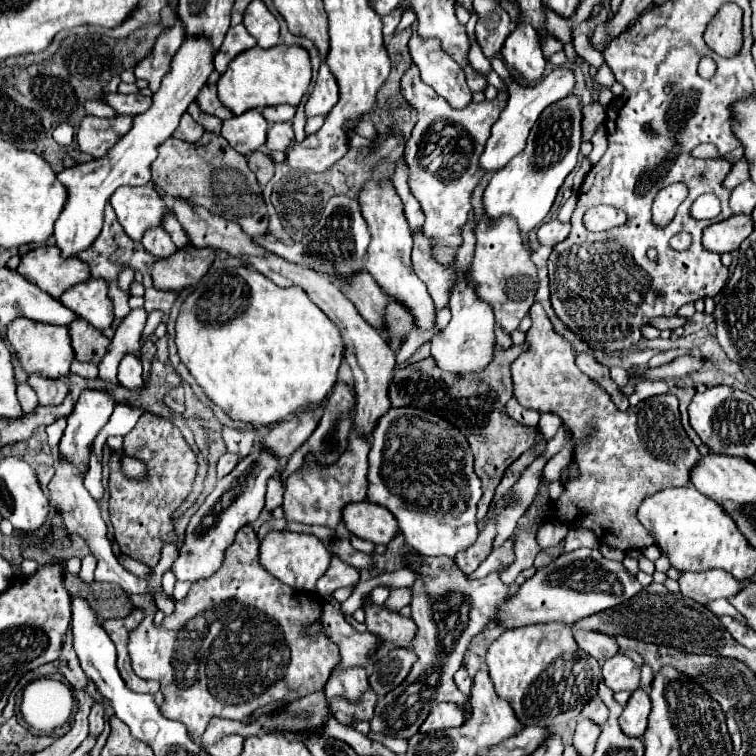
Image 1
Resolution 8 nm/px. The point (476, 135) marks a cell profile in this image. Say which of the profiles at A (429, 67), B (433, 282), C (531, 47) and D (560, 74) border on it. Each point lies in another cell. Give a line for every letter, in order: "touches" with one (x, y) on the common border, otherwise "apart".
A: touches (437, 92)
B: touches (434, 245)
C: apart
D: touches (490, 129)

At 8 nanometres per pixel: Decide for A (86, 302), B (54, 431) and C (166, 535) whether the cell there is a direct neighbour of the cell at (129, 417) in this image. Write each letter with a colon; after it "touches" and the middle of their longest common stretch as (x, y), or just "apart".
A: apart
B: apart
C: touches (134, 425)

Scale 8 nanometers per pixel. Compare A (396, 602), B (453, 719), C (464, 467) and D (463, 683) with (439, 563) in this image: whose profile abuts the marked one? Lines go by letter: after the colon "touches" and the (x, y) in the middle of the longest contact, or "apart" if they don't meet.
A: touches (411, 596)
B: touches (439, 704)
C: touches (433, 555)
D: touches (456, 683)

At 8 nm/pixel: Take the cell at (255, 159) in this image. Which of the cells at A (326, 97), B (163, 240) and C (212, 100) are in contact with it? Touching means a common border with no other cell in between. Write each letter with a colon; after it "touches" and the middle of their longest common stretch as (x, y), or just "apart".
A: apart
B: apart
C: apart

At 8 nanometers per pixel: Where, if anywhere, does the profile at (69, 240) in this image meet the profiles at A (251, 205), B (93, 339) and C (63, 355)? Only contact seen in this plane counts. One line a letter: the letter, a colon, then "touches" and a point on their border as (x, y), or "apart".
A: touches (156, 158)
B: apart
C: apart

